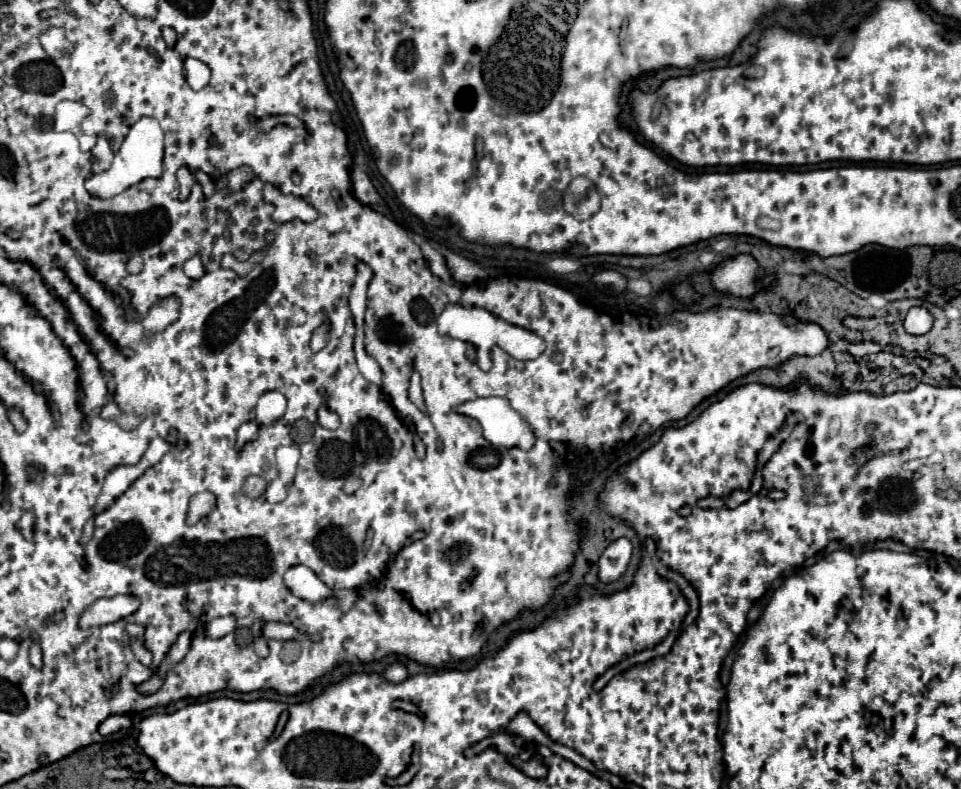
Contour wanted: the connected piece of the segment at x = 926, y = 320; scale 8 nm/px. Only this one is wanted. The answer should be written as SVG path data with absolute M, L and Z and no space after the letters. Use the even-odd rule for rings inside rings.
M914 307L904 319L904 329L910 335L926 335L932 329L932 315L924 307Z

